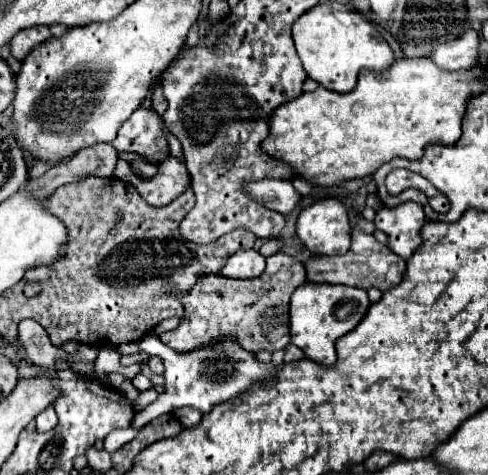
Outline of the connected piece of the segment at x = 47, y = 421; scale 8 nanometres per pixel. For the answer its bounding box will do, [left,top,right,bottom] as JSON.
[35,407,57,433]

